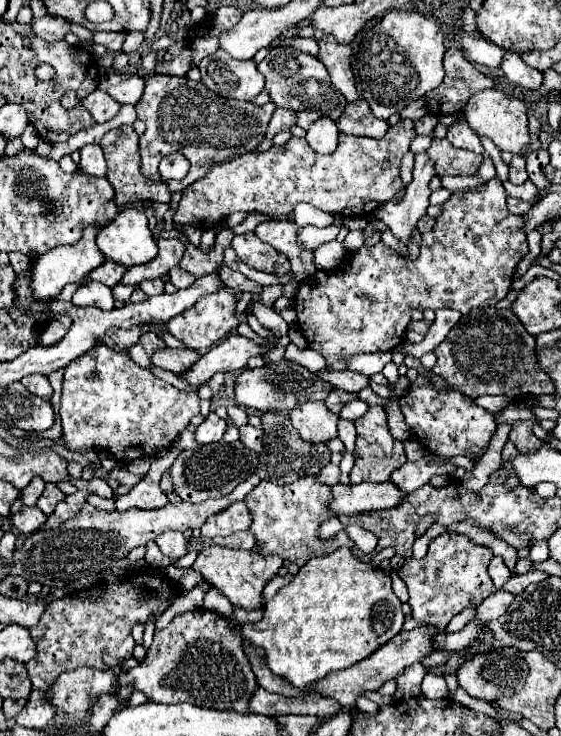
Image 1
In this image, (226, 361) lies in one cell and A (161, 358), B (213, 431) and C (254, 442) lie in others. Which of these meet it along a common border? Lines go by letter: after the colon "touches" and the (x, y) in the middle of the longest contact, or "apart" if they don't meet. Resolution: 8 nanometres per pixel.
A: touches (190, 366)
B: apart
C: apart

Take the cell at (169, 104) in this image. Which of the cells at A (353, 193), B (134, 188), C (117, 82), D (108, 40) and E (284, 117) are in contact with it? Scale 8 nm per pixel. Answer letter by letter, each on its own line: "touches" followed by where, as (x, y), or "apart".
A: touches (217, 164)
B: touches (139, 165)
C: touches (143, 91)
D: apart
E: touches (269, 122)

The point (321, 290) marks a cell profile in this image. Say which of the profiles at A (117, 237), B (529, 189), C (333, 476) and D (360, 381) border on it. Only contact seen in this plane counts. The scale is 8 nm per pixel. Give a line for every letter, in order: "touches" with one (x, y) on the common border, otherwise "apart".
A: apart
B: touches (505, 190)
C: apart
D: touches (336, 370)

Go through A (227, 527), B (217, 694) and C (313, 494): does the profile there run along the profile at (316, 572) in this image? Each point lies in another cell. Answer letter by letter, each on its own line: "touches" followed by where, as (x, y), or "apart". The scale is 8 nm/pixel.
A: apart
B: touches (241, 636)
C: touches (325, 554)

